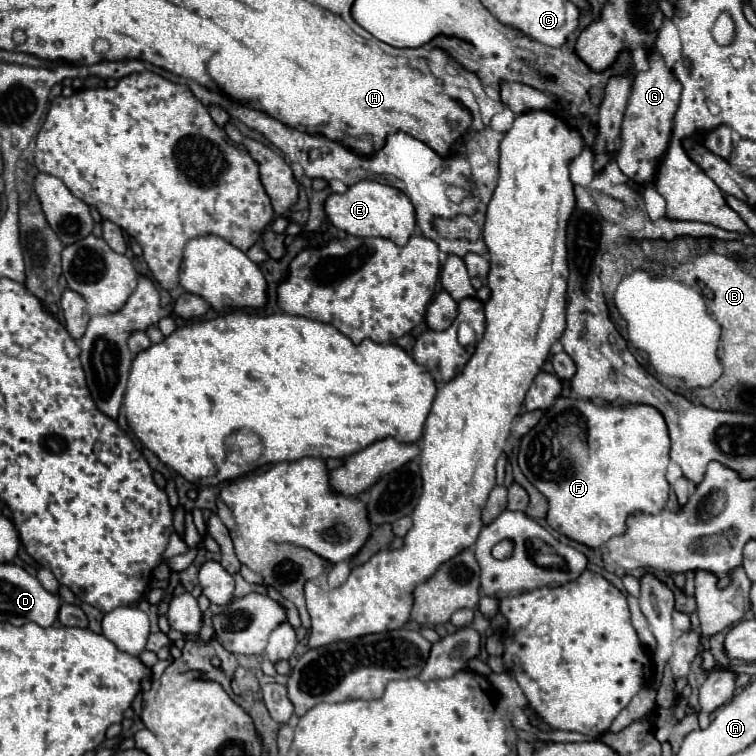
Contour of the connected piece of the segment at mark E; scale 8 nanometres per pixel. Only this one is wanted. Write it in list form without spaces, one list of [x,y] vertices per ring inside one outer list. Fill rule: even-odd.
[[[359,181],[345,193],[331,193],[325,201],[325,213],[339,231],[355,237],[385,237],[397,245],[405,245],[415,231],[415,209],[409,197],[399,189],[377,181]]]

